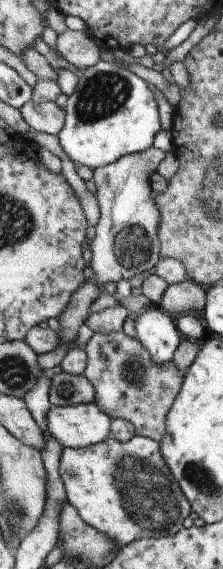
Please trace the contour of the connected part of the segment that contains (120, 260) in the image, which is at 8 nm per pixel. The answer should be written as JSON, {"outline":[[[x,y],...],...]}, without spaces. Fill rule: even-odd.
{"outline":[[[149,146],[92,171],[99,217],[94,225],[95,235],[87,241],[86,259],[95,276],[92,279],[84,279],[84,283],[73,292],[66,308],[57,317],[61,326],[61,329],[56,331],[60,335],[59,342],[75,342],[77,328],[84,323],[89,304],[98,296],[103,285],[109,282],[115,284],[119,279],[128,280],[139,273],[144,274],[159,260],[160,241],[157,230],[160,213],[154,203],[155,193],[150,186],[150,177],[158,171],[164,153]]]}

